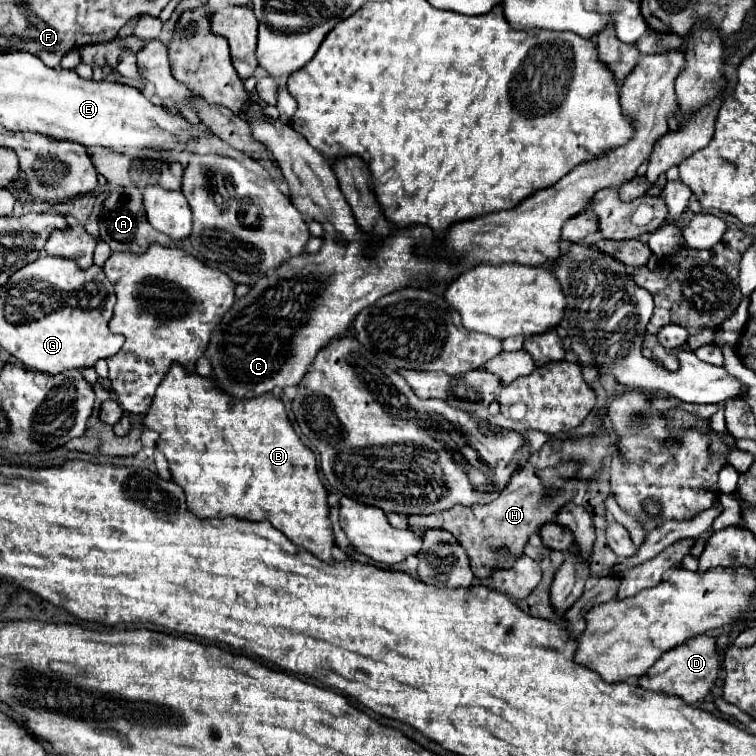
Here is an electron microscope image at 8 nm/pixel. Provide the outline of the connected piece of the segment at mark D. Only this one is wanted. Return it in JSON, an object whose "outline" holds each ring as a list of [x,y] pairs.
{"outline":[[[695,636],[687,640],[685,644],[677,646],[675,650],[669,650],[663,654],[647,674],[643,674],[637,684],[643,686],[649,692],[659,692],[659,694],[669,694],[669,696],[679,696],[687,704],[697,704],[703,700],[709,690],[713,688],[719,672],[719,652],[715,650],[715,636]]]}

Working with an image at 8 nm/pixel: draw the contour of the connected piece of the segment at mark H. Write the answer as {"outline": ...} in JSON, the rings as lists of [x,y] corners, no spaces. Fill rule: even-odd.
{"outline":[[[527,464],[525,470],[521,470],[513,476],[509,486],[499,494],[499,498],[495,502],[485,504],[485,506],[471,506],[471,508],[455,506],[447,512],[437,512],[437,514],[431,514],[431,516],[409,516],[409,528],[419,530],[419,532],[425,532],[425,530],[431,530],[431,528],[441,528],[441,530],[451,532],[461,542],[461,546],[465,546],[475,576],[485,580],[485,578],[491,576],[491,570],[495,570],[495,566],[507,568],[507,566],[511,566],[511,562],[515,558],[523,556],[523,548],[525,548],[529,536],[533,532],[537,532],[543,524],[553,522],[557,510],[561,506],[565,506],[571,500],[571,496],[577,494],[577,490],[585,484],[587,482],[583,482],[579,478],[569,480],[567,486],[565,486],[567,490],[545,498],[545,496],[541,496],[543,494],[541,492],[543,490],[541,480],[535,476],[533,466]],[[499,548],[505,548],[513,558],[497,558],[495,552]]]}

